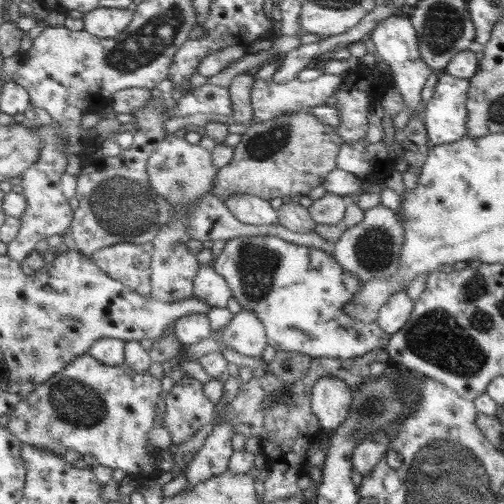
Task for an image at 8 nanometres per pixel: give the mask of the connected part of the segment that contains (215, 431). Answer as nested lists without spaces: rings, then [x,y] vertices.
[[[219,423],[212,427],[203,445],[195,452],[192,461],[185,468],[189,488],[195,487],[195,484],[202,483],[207,478],[226,472],[229,458],[233,454],[232,433],[231,425],[227,423]]]

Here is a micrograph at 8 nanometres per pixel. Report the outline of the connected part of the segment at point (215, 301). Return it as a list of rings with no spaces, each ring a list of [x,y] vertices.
[[[199,266],[194,278],[194,297],[211,307],[225,307],[231,295],[226,282],[212,267]]]

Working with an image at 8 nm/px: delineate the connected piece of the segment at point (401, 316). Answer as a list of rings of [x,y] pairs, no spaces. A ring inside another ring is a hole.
[[[403,290],[395,291],[377,311],[376,323],[385,334],[393,334],[405,324],[412,311],[412,304]]]

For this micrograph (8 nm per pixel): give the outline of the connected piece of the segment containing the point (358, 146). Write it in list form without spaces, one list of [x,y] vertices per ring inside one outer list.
[[[360,138],[342,143],[335,157],[335,166],[354,174],[360,181],[363,193],[370,184],[385,181],[395,164],[395,158],[387,155],[383,141],[371,144]]]

